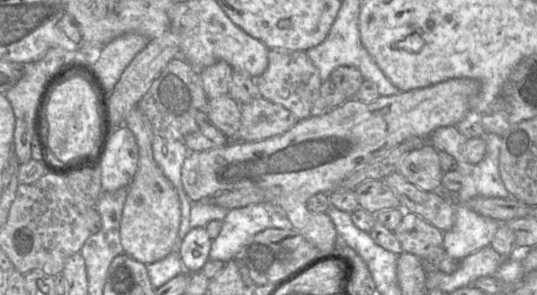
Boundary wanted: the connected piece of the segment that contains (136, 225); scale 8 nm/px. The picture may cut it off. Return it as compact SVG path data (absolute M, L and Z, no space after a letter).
M135 107L127 115L124 125L132 131L135 137L139 161L124 204L120 227L121 244L125 254L148 265L175 251L181 223L181 205L175 187L153 157L154 135L148 117L138 107Z

